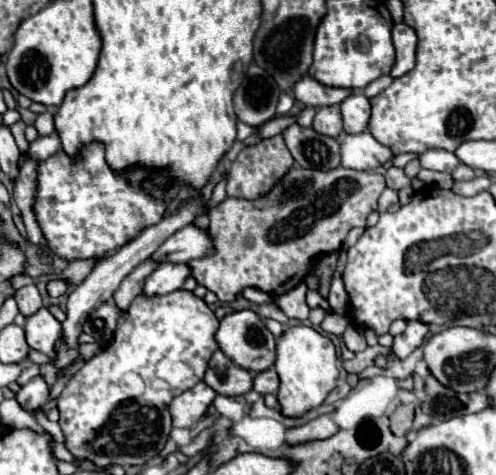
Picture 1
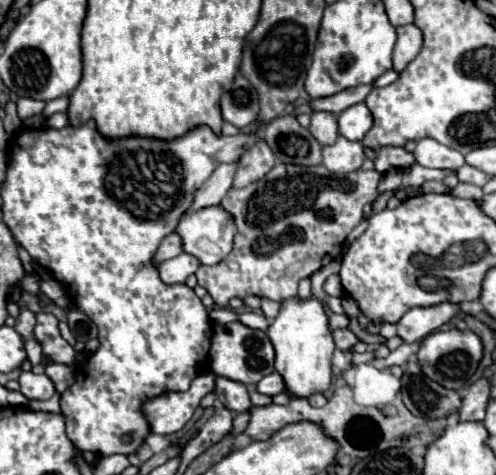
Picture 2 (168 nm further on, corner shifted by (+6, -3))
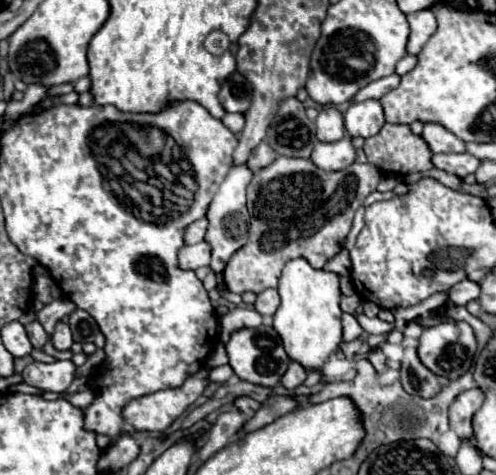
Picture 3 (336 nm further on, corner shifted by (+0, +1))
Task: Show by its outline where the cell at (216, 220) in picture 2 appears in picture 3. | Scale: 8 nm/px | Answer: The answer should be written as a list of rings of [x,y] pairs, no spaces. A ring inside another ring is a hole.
[[[243,164],[243,166],[233,166],[219,186],[217,194],[211,200],[211,206],[207,208],[207,234],[205,242],[211,246],[211,270],[221,272],[229,258],[247,242],[247,232],[249,232],[249,212],[245,208],[245,188],[251,182],[253,172]]]

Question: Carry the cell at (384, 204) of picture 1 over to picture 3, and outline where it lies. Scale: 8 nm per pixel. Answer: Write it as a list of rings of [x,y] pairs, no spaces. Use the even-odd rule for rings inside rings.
[[[435,154],[431,158],[433,166],[439,170],[445,170],[449,174],[455,174],[459,178],[473,174],[479,166],[479,160],[471,154]]]

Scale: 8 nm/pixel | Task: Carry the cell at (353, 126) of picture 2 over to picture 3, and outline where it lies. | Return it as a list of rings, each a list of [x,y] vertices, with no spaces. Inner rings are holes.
[[[365,100],[359,104],[351,104],[345,112],[345,128],[349,136],[371,138],[375,136],[385,124],[383,110],[379,100]]]

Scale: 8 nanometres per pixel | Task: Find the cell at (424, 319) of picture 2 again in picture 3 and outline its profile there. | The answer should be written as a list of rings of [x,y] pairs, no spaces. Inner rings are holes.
[[[463,280],[457,282],[451,290],[447,290],[447,302],[443,306],[439,306],[433,316],[443,316],[447,306],[465,306],[467,302],[479,298],[479,284],[471,282],[471,280]]]

